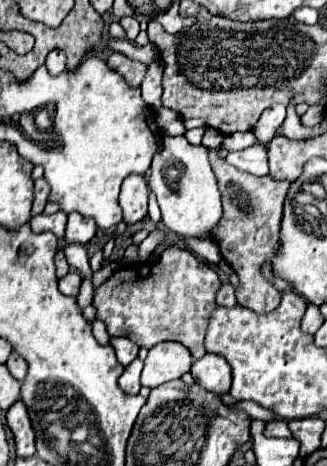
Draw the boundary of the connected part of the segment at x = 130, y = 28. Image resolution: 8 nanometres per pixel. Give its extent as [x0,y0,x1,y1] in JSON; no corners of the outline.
[120,17,140,41]

